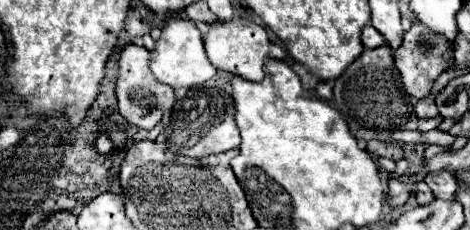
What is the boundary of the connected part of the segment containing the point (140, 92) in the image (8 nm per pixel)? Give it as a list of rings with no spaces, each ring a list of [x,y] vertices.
[[[126,45],[120,53],[120,77],[116,81],[116,97],[118,97],[118,109],[120,115],[140,129],[154,129],[160,119],[174,107],[176,97],[172,87],[160,83],[154,79],[150,67],[148,67],[150,53],[140,45]]]

